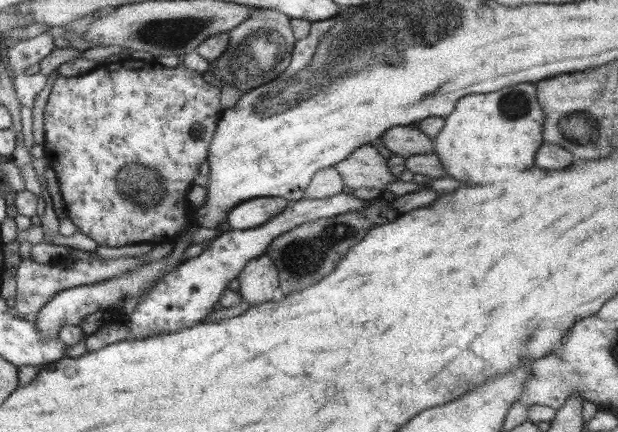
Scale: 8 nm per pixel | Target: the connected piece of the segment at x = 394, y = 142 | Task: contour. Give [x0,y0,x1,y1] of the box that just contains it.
[380,125,435,158]

